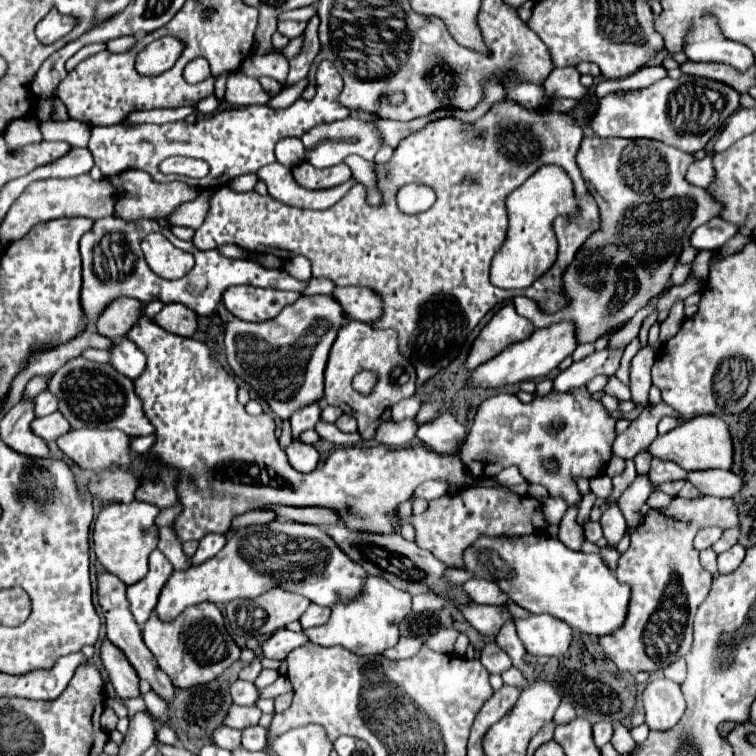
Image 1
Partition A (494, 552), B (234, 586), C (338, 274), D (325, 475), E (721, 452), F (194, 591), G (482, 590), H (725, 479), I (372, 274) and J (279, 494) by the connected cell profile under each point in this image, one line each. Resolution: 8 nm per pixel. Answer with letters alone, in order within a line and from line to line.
A
B F
C I
D J
E
G
H

